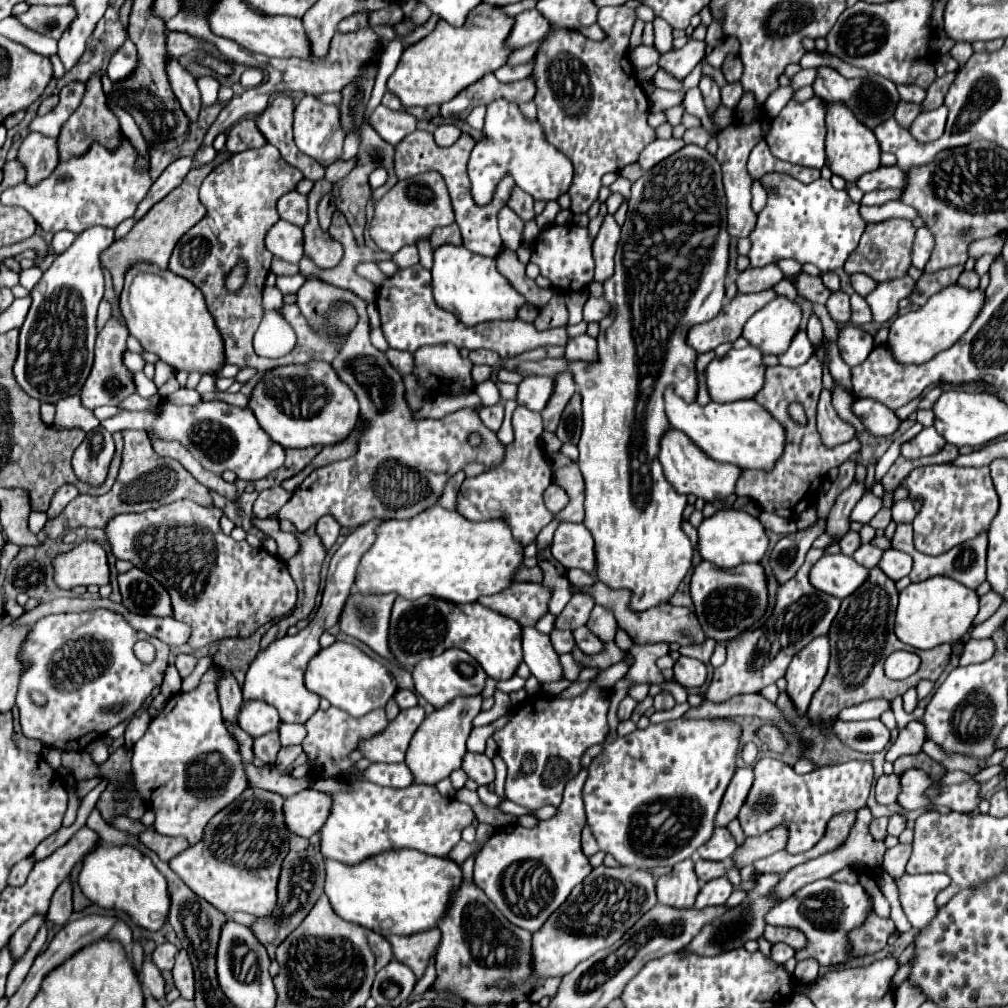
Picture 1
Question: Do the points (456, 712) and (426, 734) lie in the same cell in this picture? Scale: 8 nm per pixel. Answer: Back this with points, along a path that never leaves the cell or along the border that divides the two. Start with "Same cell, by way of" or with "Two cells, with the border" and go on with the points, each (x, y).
Same cell, by way of (441, 721)

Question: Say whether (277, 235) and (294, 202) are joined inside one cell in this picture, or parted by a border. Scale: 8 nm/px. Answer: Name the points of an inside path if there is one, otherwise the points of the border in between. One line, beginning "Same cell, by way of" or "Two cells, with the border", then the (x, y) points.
Two cells, with the border (280, 220), (288, 221), (288, 223), (292, 223), (292, 225), (297, 225), (298, 227), (302, 228)

